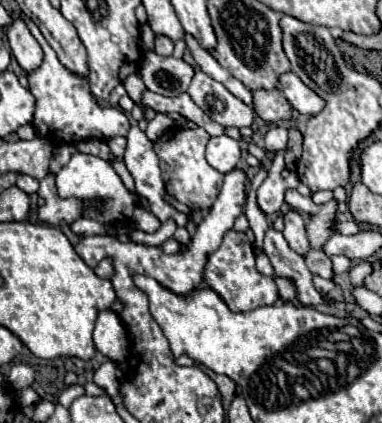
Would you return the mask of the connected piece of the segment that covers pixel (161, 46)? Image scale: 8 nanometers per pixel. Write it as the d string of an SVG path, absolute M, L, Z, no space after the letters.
M160 36L156 38L156 52L162 54L162 56L172 56L172 50L174 50L174 40L166 38L166 36Z

